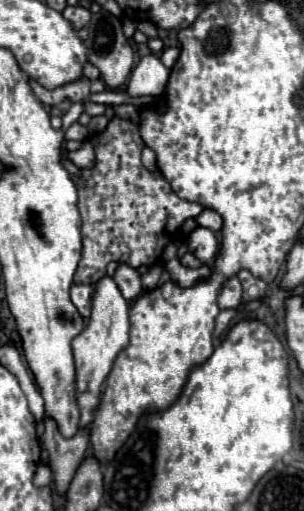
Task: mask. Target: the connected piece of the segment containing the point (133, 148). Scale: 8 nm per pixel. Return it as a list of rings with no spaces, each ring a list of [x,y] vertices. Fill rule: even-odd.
[[[112,117],[102,133],[92,133],[86,141],[90,141],[96,161],[90,169],[80,169],[78,175],[72,175],[82,217],[82,257],[74,273],[74,283],[92,285],[106,275],[110,261],[120,261],[134,269],[156,263],[168,235],[186,219],[204,211],[204,207],[180,199],[158,171],[150,173],[142,167],[142,137],[136,123]]]

